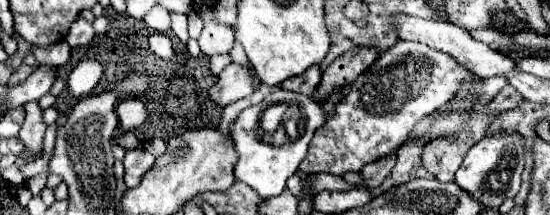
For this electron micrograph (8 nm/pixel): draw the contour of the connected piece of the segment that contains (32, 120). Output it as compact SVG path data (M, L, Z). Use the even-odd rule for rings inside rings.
M32 101L32 103L26 103L24 109L26 109L26 121L20 129L20 141L24 143L24 153L16 159L16 167L22 167L32 157L36 157L36 153L42 149L42 139L44 139L44 131L46 131L40 105L36 101Z

